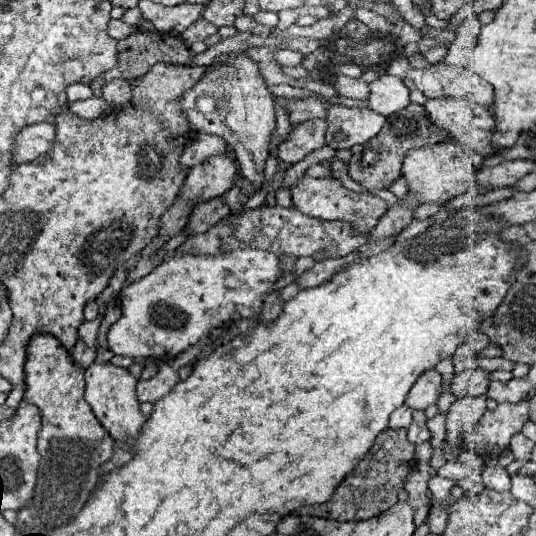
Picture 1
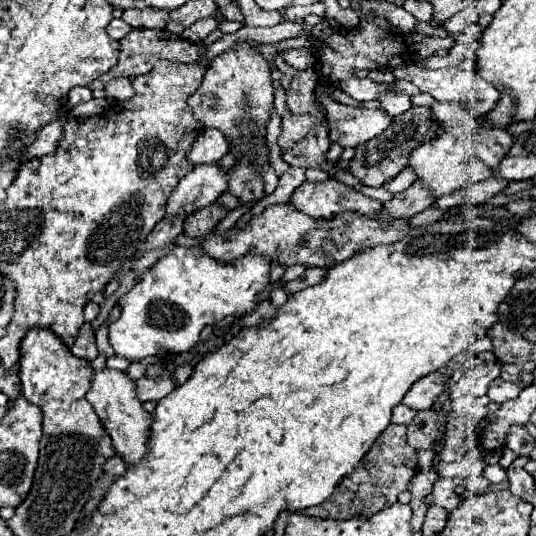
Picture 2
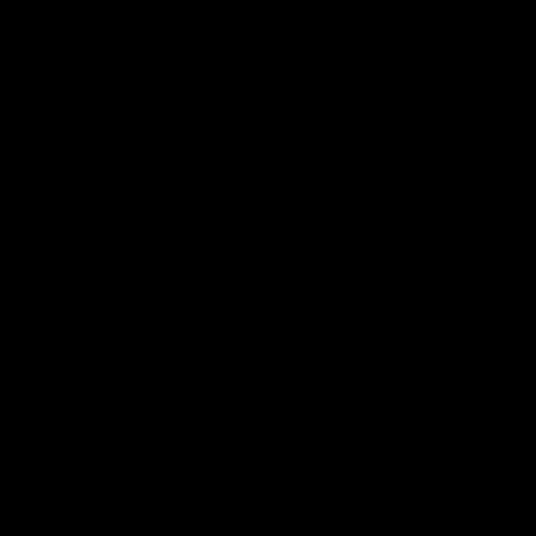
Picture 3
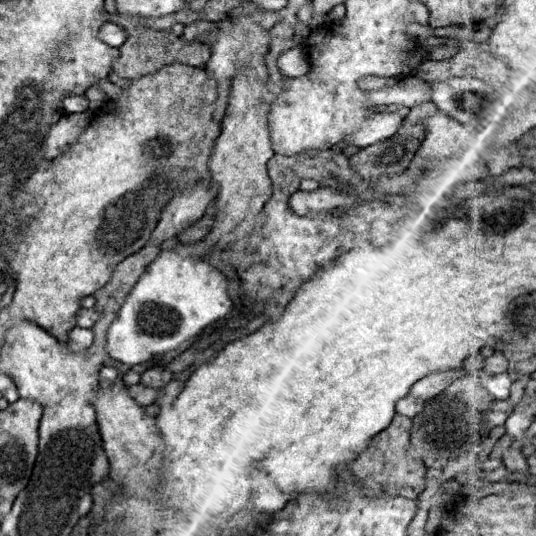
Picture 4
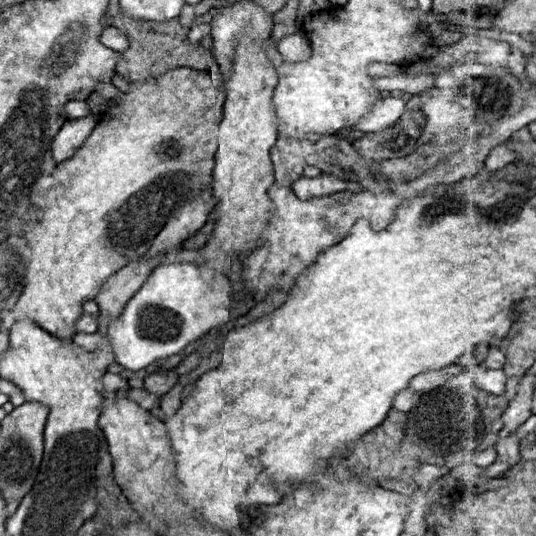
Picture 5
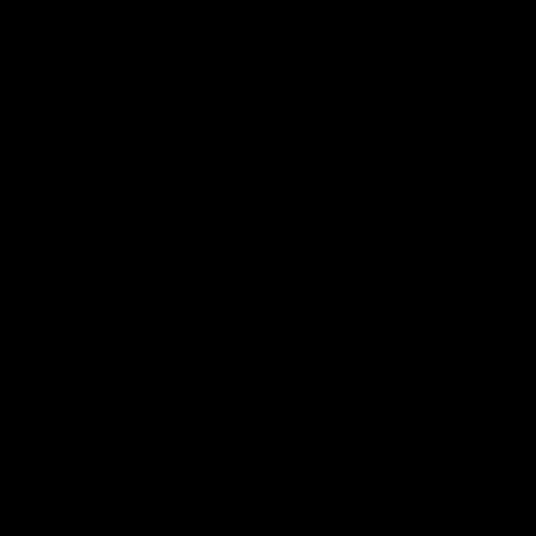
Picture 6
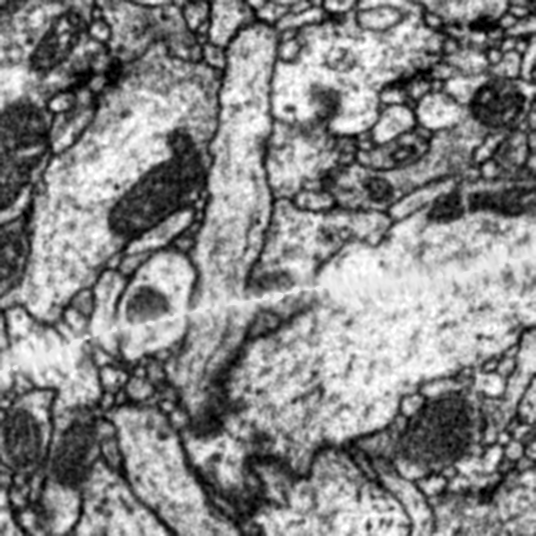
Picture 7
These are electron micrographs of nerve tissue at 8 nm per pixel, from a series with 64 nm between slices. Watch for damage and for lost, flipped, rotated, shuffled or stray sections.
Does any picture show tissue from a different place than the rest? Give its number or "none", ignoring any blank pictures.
none

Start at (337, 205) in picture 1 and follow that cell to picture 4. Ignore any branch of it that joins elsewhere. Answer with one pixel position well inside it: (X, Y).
(323, 200)

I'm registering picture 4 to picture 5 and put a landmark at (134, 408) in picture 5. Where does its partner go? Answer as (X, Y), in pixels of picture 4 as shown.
(130, 404)

